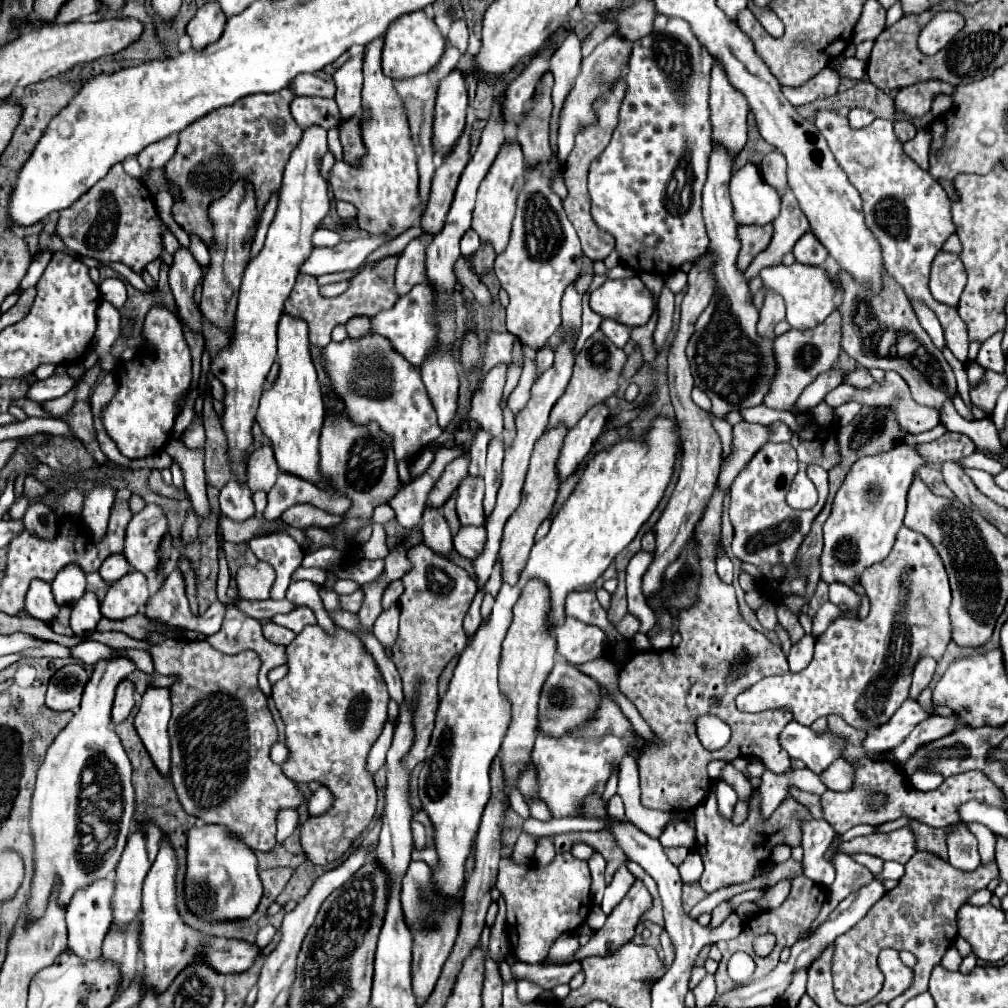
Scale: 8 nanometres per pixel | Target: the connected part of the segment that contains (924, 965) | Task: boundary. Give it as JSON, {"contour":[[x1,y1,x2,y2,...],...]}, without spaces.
{"contour":[[915,852,905,864,905,874,899,886,873,904,873,912,869,912,861,924,855,924,845,936,839,936,833,942,831,974,837,1000,843,1004,863,1004,882,989,884,975,877,966,877,956,883,948,895,948,897,952,907,950,917,958,917,964,913,966,913,984,903,998,911,1000,913,996,927,992,933,968,957,940,957,908,995,878,999,878,995,860,977,866,973,872,961,872,931,852]]}

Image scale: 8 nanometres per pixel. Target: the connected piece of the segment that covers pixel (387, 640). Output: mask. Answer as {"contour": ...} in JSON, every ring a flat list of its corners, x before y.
{"contour":[[393,604,391,608,383,610,383,612,379,614,379,618,375,620,373,634,377,636,377,640,379,640,383,646,393,646,393,642,397,640,397,624,399,624,399,614,401,614,399,604]]}

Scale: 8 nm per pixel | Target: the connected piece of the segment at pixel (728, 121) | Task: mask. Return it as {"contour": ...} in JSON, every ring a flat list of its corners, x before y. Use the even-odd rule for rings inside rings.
{"contour":[[719,64,711,70,711,126,713,126,713,144,721,144,727,148,729,156,737,158,747,142,747,100,741,92,737,92,729,80,725,80,725,72]]}

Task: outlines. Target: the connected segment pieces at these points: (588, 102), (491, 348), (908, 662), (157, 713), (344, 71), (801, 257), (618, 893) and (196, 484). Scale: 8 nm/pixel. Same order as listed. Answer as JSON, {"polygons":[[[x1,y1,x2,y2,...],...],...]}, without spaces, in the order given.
{"polygons":[[[611,34,587,58,583,58,581,72,579,72,579,76,575,80,573,90,567,94,565,104,561,108,561,114,559,114,559,142,557,144,559,144,559,160,561,162,571,152,573,142,575,142,575,134,579,132,579,128,585,128,585,126,597,122,595,112,593,112,593,102,597,100,597,96,601,92,605,92,615,80,621,78,621,74,623,74,623,70,625,70,625,66,629,62,629,56,631,56,631,44,627,40,623,40,619,34]],[[489,332,487,334,487,346,485,346,485,356,481,364,481,382,485,380,487,372,497,366,497,364,513,364,513,346,515,338,509,332]],[[903,526,897,534,891,554,883,562,869,566,859,576,859,584,865,588,865,594,871,602,869,614,863,620,833,620,815,642,813,662,797,674,787,672,783,676,769,676,751,686,749,690,741,692,737,696,737,708,741,712,789,710,793,714,793,720,803,726,811,726,821,716,827,718,831,714,837,714,857,730,873,730,885,724,897,712,897,708,909,696,911,672,917,660,925,654,931,654,935,660,939,660,951,640,951,624,947,612,951,606,951,590,947,572,929,540,919,532,913,532]],[[147,688,143,694,141,708,135,716,135,730,143,740,157,772,161,776,169,774,169,736,167,724,171,718,171,700,167,688]],[[355,54,333,74,333,80,337,84,335,102,343,118,357,116,357,112,361,110,361,90,363,90,361,68,363,68,363,54]],[[811,232,801,236,801,240,793,248,793,254,795,254,797,262,811,264,811,266,821,266,827,258,825,248,821,248,821,242]],[[625,864,619,866,619,870,617,870,615,876,613,876,613,882,605,889,600,905,607,916,611,913,615,904,620,903,629,888,633,886,633,880,635,880,635,876,629,872,629,868,627,868]],[[171,440,165,446,165,452,179,464,183,472,185,490,189,494,189,500,195,508,195,512,203,518,209,518,209,502,205,494,205,470,203,470,203,448,191,450,181,440]]]}

